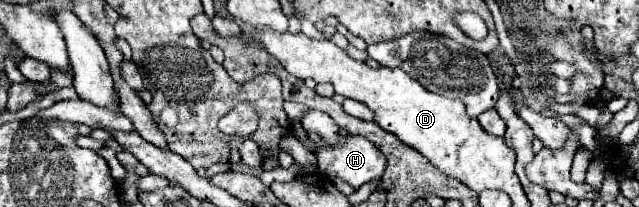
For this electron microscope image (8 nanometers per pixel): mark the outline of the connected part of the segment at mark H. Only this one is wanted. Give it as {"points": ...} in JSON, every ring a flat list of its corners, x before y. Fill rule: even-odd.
{"points":[[346,135,338,145,314,151,320,173,338,175,354,189,382,177,386,157,366,137]]}

